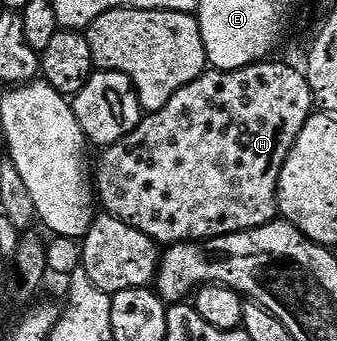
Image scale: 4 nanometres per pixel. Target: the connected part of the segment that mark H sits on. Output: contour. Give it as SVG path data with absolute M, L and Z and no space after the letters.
M264 60L253 66L246 66L240 70L217 70L208 68L193 84L185 84L165 108L147 114L138 128L129 132L112 146L106 147L99 158L99 166L93 170L93 189L97 195L97 202L106 213L119 218L125 224L137 228L137 232L145 232L157 244L174 244L177 242L202 242L205 238L220 238L226 234L239 234L243 230L252 230L276 221L279 214L279 177L283 171L285 160L294 148L297 136L301 136L301 128L305 128L308 118L313 113L313 99L311 89L307 83L307 75L302 69L294 70L283 62Z

